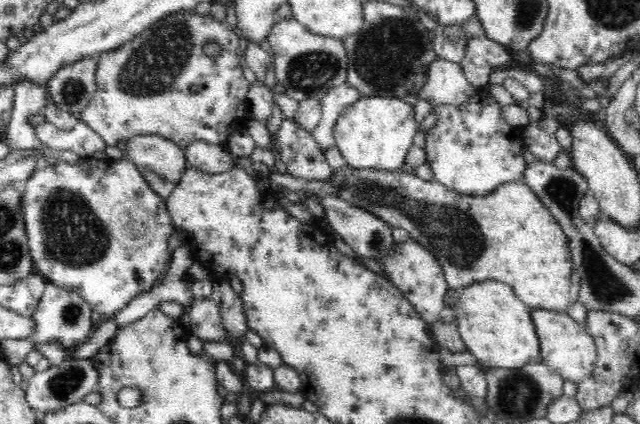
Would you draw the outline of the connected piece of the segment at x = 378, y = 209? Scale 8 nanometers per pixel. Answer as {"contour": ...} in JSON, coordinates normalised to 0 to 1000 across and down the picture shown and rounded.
{"contour":[[[553,396],[545,401],[545,408],[539,408],[539,429],[530,453],[523,453],[523,462],[530,469],[542,472],[542,479],[553,481],[553,486],[566,488],[567,495],[580,498],[580,505],[598,517],[605,528],[609,528],[617,538],[631,538],[641,552],[642,564],[655,571],[664,585],[670,587],[680,613],[686,616],[686,625],[692,630],[692,644],[695,644],[695,660],[703,679],[720,684],[734,670],[775,660],[788,665],[802,677],[805,693],[814,703],[814,708],[831,729],[852,729],[870,736],[883,736],[889,731],[895,708],[892,708],[892,646],[895,646],[897,627],[892,604],[892,587],[888,578],[886,554],[873,526],[864,514],[861,500],[842,474],[834,448],[830,448],[828,439],[823,439],[817,427],[808,427],[803,432],[786,432],[780,436],[777,446],[770,448],[767,458],[759,462],[734,462],[717,460],[711,448],[698,443],[694,434],[673,425],[670,429],[663,427],[652,413],[645,413],[639,401],[633,396],[620,399],[617,403],[594,403],[586,399],[559,399]]]}

